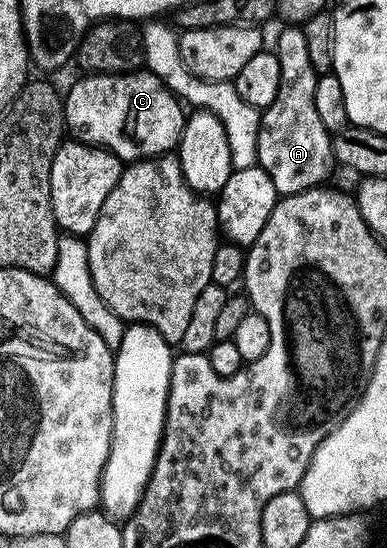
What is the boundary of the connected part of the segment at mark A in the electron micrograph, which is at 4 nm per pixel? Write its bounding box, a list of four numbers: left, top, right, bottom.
[257,26,336,197]

